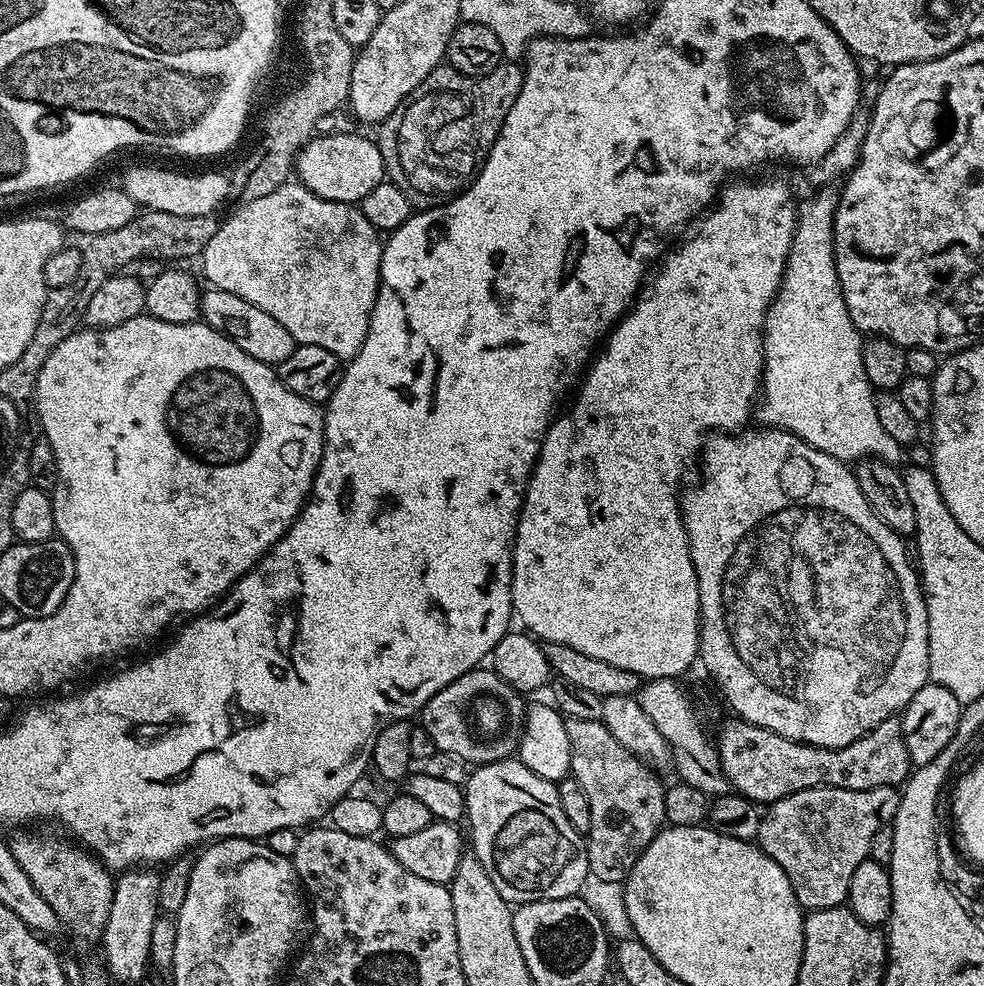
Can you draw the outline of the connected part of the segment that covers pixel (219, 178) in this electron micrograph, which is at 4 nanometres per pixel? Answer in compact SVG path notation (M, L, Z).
M136 166L130 169L122 181L124 192L130 194L139 207L149 211L204 217L215 215L218 208L231 195L231 179L220 172L182 172L158 166Z

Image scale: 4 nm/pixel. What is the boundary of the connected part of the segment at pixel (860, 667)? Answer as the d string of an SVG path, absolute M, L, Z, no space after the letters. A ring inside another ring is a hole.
M757 427L757 432L741 431L739 434L712 434L702 445L702 460L704 456L704 477L697 488L692 488L682 496L682 515L684 528L688 531L688 545L690 558L694 562L694 570L698 578L698 594L700 595L700 654L699 663L704 663L706 671L712 675L714 683L720 687L724 700L733 708L735 715L748 724L770 730L774 734L786 737L787 740L797 740L799 744L812 744L815 748L845 748L850 742L863 740L872 729L884 720L891 720L897 714L903 713L904 707L922 690L922 686L929 683L928 674L928 611L924 605L924 594L920 587L917 569L910 562L906 562L904 543L894 529L886 524L871 508L870 502L862 494L856 481L856 473L845 461L835 460L830 454L822 454L822 450L814 450L806 442L802 442L794 434L783 432L780 428Z

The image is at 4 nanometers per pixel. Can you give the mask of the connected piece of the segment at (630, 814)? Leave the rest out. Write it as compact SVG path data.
M567 718L564 725L570 738L571 775L586 790L586 802L590 802L590 826L586 833L588 871L603 881L623 884L634 862L665 827L665 781L660 781L649 765L626 750L602 721Z

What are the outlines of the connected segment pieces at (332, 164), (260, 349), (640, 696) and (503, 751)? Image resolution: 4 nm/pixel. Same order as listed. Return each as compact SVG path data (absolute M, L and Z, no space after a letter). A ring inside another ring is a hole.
M344 132L320 135L315 135L304 145L294 165L299 183L316 196L356 204L385 181L385 162L377 141Z
M209 287L200 298L200 314L203 323L214 330L223 332L239 346L250 358L258 358L258 362L278 366L298 347L296 339L282 326L282 322L270 318L266 310L258 310L258 306L250 306L250 302L242 302L234 294L226 294L226 290Z
M654 679L645 681L640 685L640 691L636 693L638 706L642 706L646 718L654 722L658 734L666 738L669 748L672 749L671 763L676 764L676 772L679 783L694 786L694 790L702 790L710 798L727 796L730 785L726 774L720 765L720 755L716 753L715 745L711 739L704 737L704 728L688 701L688 696L677 679Z
M491 667L472 668L462 678L454 678L450 686L438 690L430 702L426 702L423 712L419 713L419 723L434 738L437 752L449 752L462 758L469 765L479 766L494 763L511 757L520 747L520 735L524 733L524 713L526 700L521 693L509 686Z

